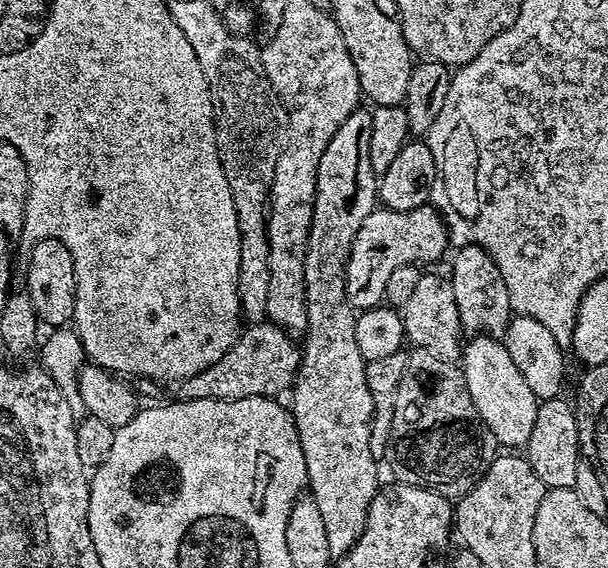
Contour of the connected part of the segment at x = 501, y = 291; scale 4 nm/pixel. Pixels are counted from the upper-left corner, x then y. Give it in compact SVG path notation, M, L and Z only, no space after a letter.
M473 244L462 246L454 254L454 263L450 266L448 277L452 284L452 296L456 296L456 306L460 312L460 324L463 331L470 336L478 334L505 335L506 327L512 319L512 311L508 296L508 284L504 282L504 276L500 274L500 268L494 257L483 246Z

